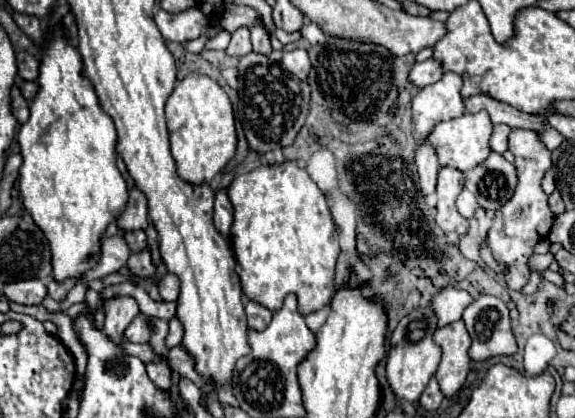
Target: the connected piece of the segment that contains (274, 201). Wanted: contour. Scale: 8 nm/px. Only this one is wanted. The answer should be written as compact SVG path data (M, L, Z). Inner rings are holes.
M283 161L273 167L259 165L247 175L237 175L227 193L233 205L231 245L237 259L235 271L241 279L243 293L255 303L269 307L269 311L279 311L289 293L297 295L301 315L309 315L325 307L335 293L335 263L339 255L339 243L325 195L309 177L305 167L295 161Z

